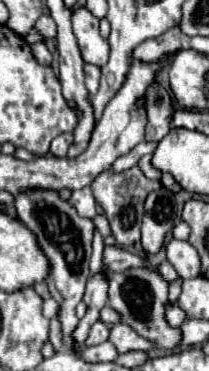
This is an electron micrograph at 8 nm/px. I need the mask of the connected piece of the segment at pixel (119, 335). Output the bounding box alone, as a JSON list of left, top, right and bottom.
[111,324,153,352]

